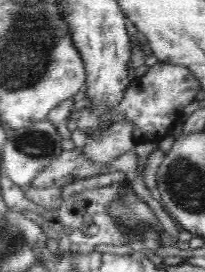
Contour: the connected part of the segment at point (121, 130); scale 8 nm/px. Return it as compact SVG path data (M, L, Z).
M116 122L108 126L102 135L89 139L82 154L88 162L100 165L113 163L120 155L135 152L133 127L128 122Z

